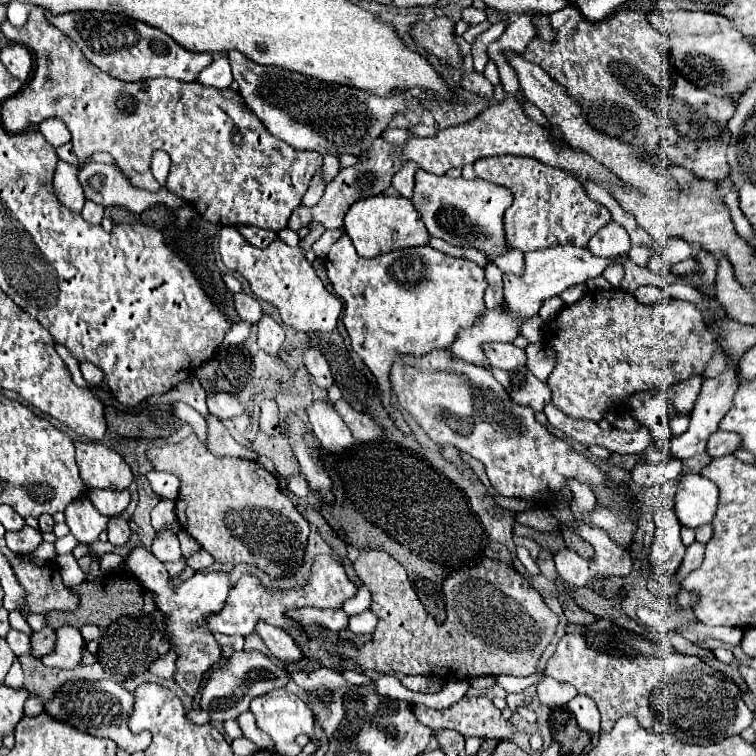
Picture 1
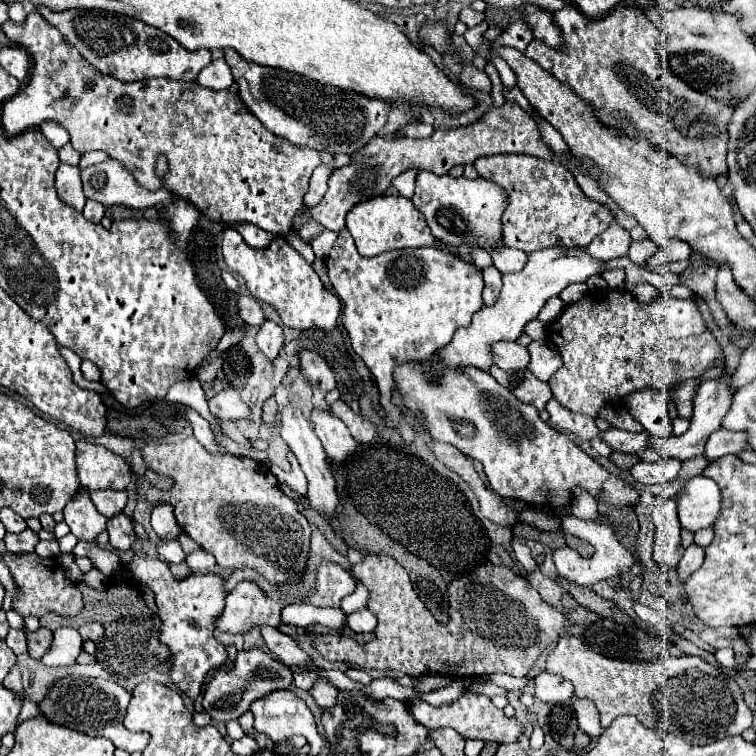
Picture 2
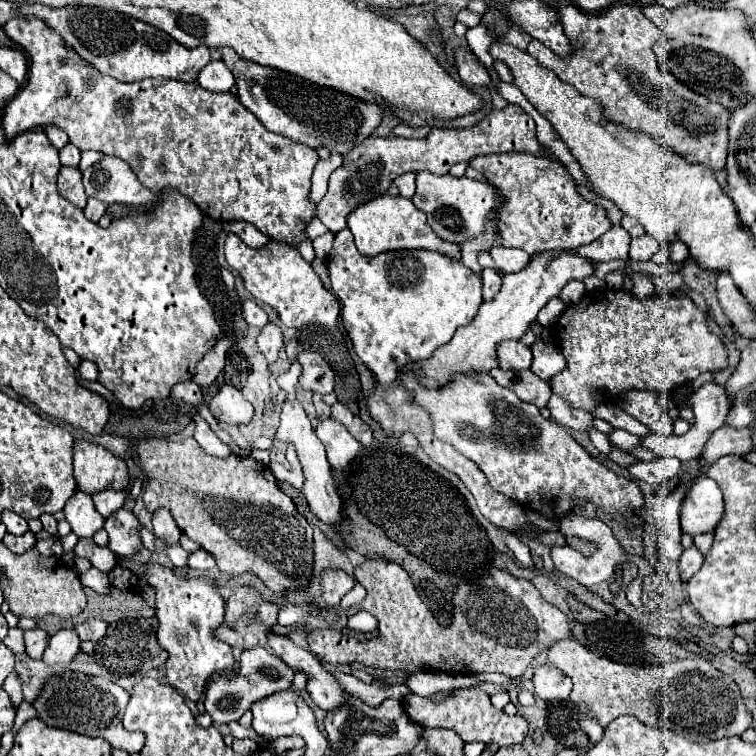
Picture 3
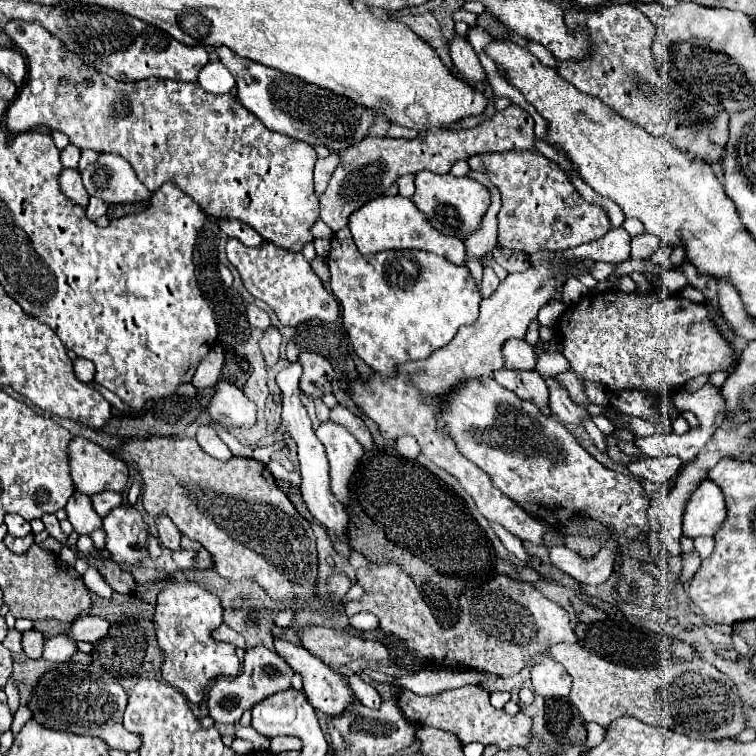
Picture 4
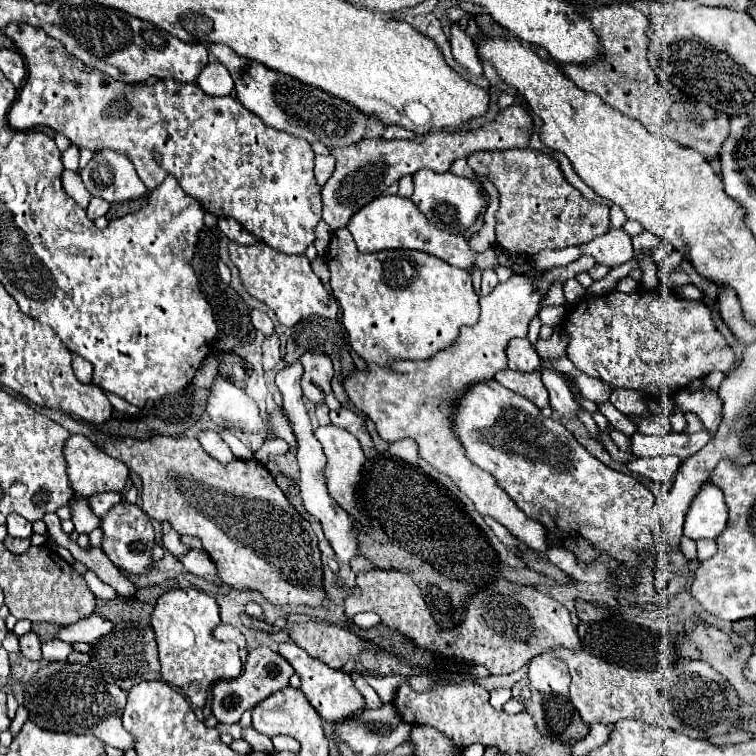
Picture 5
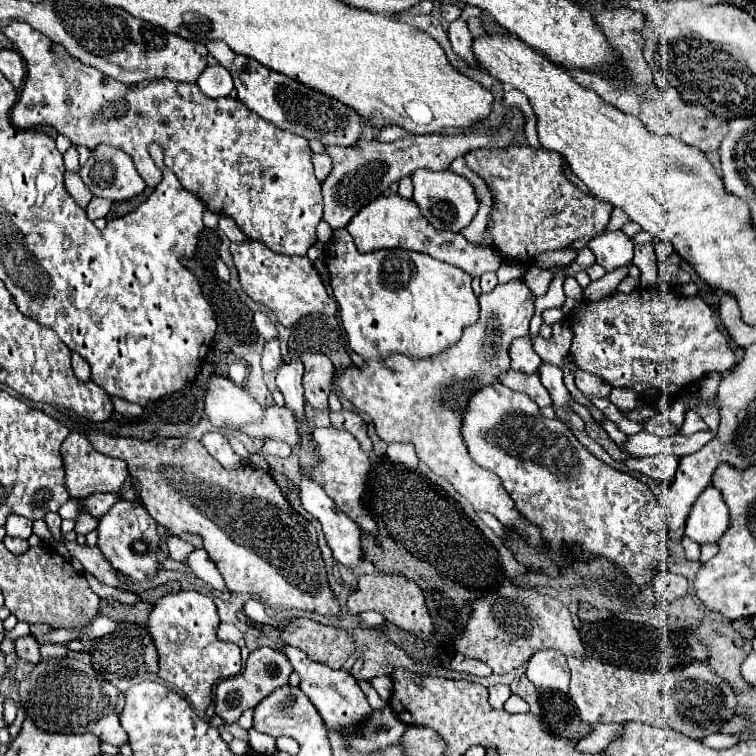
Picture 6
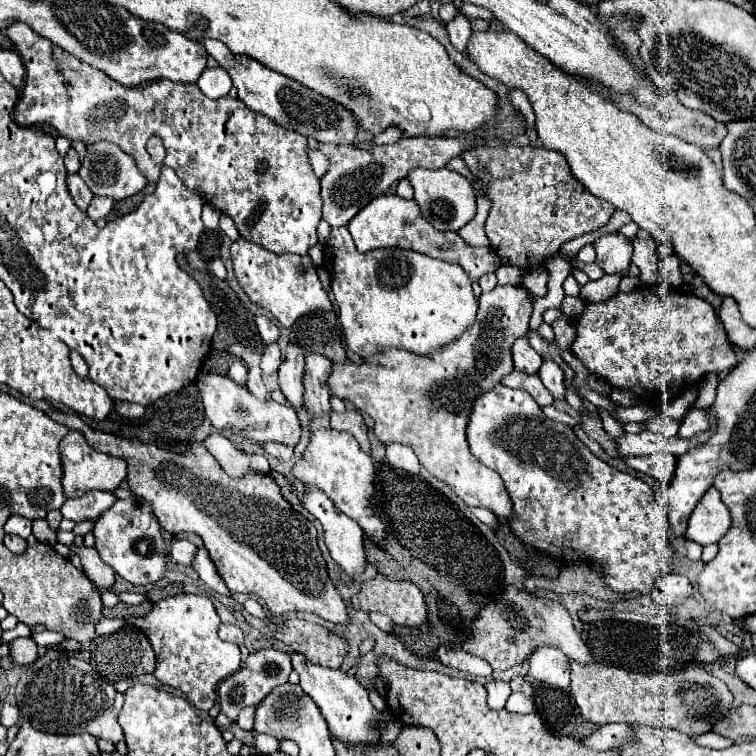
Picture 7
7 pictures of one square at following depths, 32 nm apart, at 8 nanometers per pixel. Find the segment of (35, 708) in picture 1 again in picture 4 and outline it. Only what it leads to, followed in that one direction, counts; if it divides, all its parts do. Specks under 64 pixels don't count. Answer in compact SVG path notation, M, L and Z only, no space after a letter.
M20 704L20 708L14 714L14 724L12 724L12 734L18 734L18 730L22 728L22 724L26 724L32 718L32 712L28 710L26 704Z

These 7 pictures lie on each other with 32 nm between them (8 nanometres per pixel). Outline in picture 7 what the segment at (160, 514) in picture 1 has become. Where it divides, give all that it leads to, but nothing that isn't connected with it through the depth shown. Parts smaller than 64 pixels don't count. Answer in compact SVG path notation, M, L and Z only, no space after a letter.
M172 538L172 542L170 542L170 560L172 562L180 562L184 566L190 566L194 554L196 554L194 544L188 544L188 542L180 540L180 538Z

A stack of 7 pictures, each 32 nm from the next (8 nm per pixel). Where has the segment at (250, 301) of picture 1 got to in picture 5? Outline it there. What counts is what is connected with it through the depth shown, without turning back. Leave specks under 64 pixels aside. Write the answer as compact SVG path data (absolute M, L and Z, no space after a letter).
M250 308L250 322L256 330L260 330L262 334L272 334L274 332L274 326L272 326L272 320L268 318L266 312L262 310L256 310L256 308Z

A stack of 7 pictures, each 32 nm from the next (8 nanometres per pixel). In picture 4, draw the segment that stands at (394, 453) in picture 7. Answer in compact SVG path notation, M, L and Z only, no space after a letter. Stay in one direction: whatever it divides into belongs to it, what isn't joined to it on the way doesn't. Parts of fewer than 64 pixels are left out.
M408 434L406 436L400 436L396 440L394 448L396 448L396 454L400 454L404 458L416 458L418 452L420 452L420 446L418 446L416 438L414 436L408 436Z

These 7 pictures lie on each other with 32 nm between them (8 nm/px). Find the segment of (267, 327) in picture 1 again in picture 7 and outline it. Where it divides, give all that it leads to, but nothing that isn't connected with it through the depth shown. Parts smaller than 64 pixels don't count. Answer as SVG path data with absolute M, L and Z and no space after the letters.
M276 342L268 344L264 354L262 354L262 364L260 364L262 366L262 374L274 374L278 370L280 362L282 362L282 356L280 356L278 344Z

